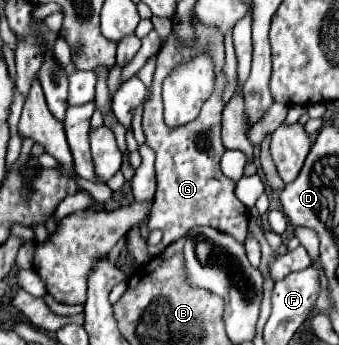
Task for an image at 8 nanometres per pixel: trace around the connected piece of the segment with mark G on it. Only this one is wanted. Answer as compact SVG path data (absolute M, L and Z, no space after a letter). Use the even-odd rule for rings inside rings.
M196 16L192 18L192 26L196 32L196 46L180 46L174 32L168 36L166 44L160 48L156 54L156 70L154 70L154 82L152 82L152 94L150 102L144 104L144 136L146 144L156 152L156 180L158 180L158 190L154 196L154 206L148 222L148 230L162 230L164 232L164 246L172 244L174 240L186 236L188 228L192 226L212 226L220 232L226 232L234 236L240 244L244 244L246 234L248 234L248 212L246 206L236 198L234 186L236 182L226 178L220 170L220 158L224 154L224 144L220 136L220 116L224 110L224 84L226 76L222 72L224 68L224 36L218 32L218 28L202 24ZM204 44L210 46L214 66L216 66L216 90L210 96L210 100L204 102L200 114L196 120L170 128L164 122L162 116L162 82L170 74L172 66L178 64L180 60L188 60L202 48Z

